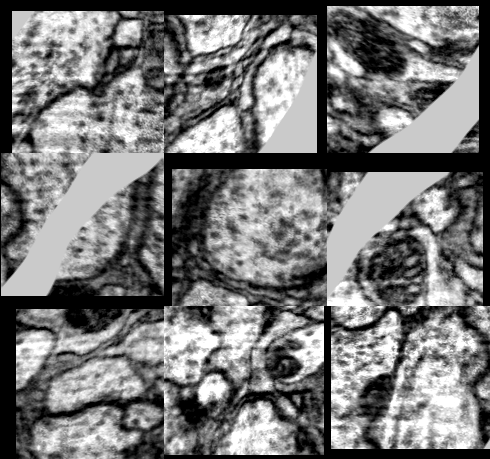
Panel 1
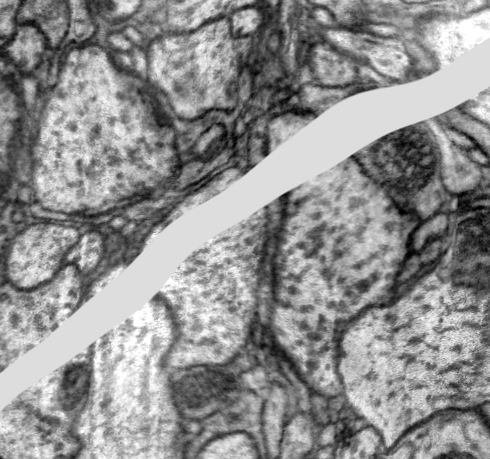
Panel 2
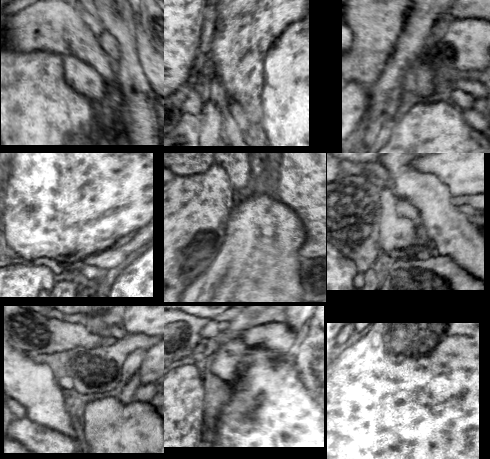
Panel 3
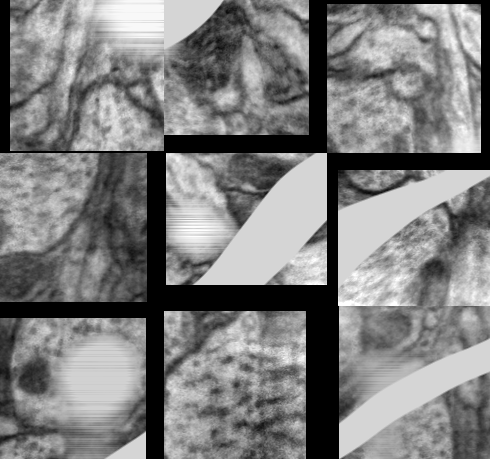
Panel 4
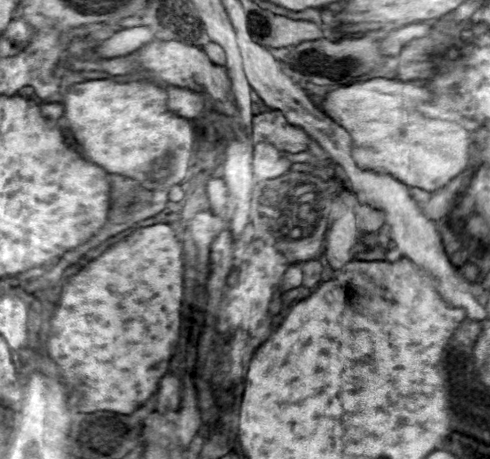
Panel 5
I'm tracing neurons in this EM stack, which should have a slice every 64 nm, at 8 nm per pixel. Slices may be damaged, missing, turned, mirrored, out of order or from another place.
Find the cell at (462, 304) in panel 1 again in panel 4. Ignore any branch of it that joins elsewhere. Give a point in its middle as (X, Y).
(256, 75)

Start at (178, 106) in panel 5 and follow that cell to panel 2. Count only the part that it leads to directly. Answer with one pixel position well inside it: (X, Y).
(247, 22)

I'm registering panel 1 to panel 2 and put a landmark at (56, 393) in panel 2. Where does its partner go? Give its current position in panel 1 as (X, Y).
(355, 397)

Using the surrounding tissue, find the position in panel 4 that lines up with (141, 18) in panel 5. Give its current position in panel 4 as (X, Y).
(354, 14)

